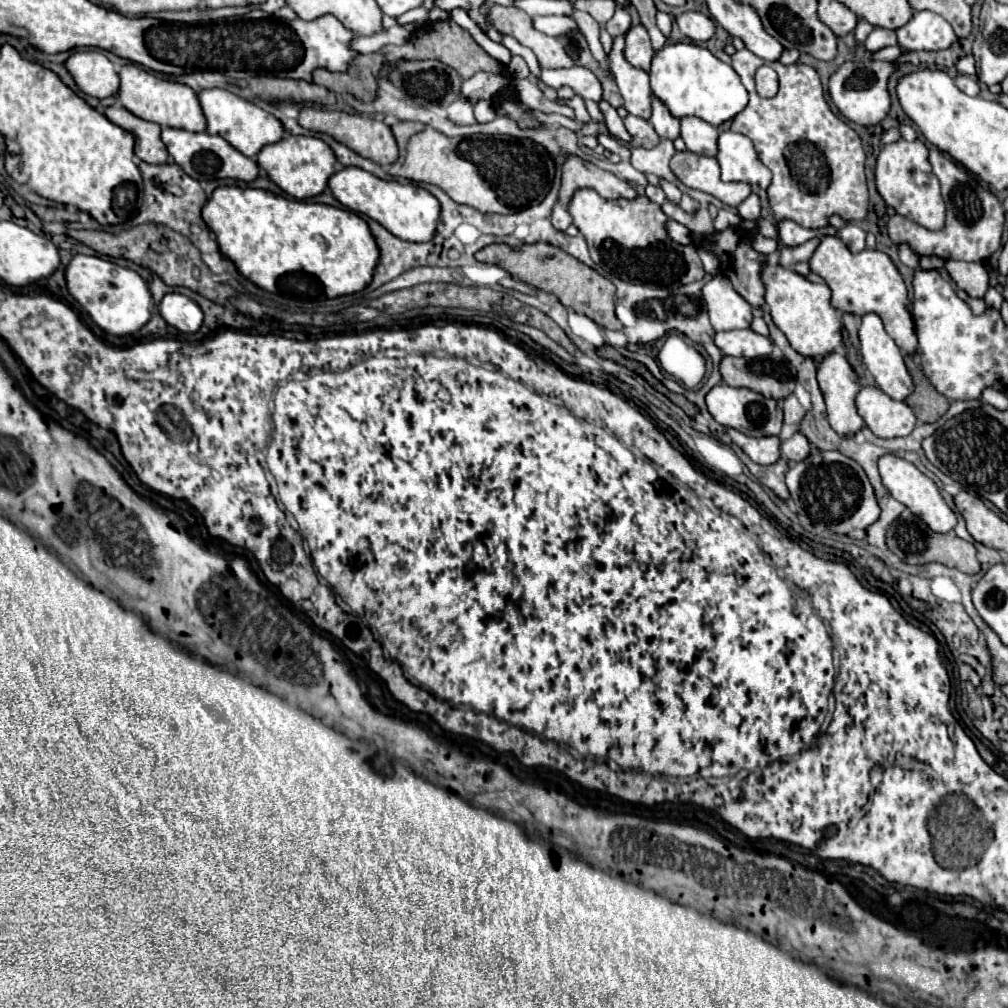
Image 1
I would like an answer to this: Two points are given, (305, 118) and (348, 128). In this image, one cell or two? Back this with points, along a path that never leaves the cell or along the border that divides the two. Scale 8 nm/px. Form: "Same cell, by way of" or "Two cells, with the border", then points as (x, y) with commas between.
Same cell, by way of (326, 125)

